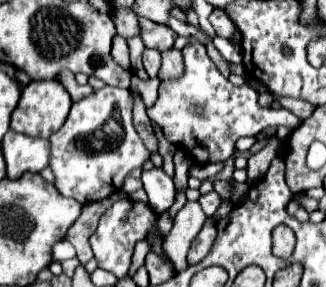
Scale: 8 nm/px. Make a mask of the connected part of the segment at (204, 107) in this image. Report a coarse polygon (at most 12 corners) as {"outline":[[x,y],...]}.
{"outline":[[198,39],[184,75],[160,83],[146,111],[198,163],[226,161],[240,137],[300,119],[262,109],[232,85]]}

